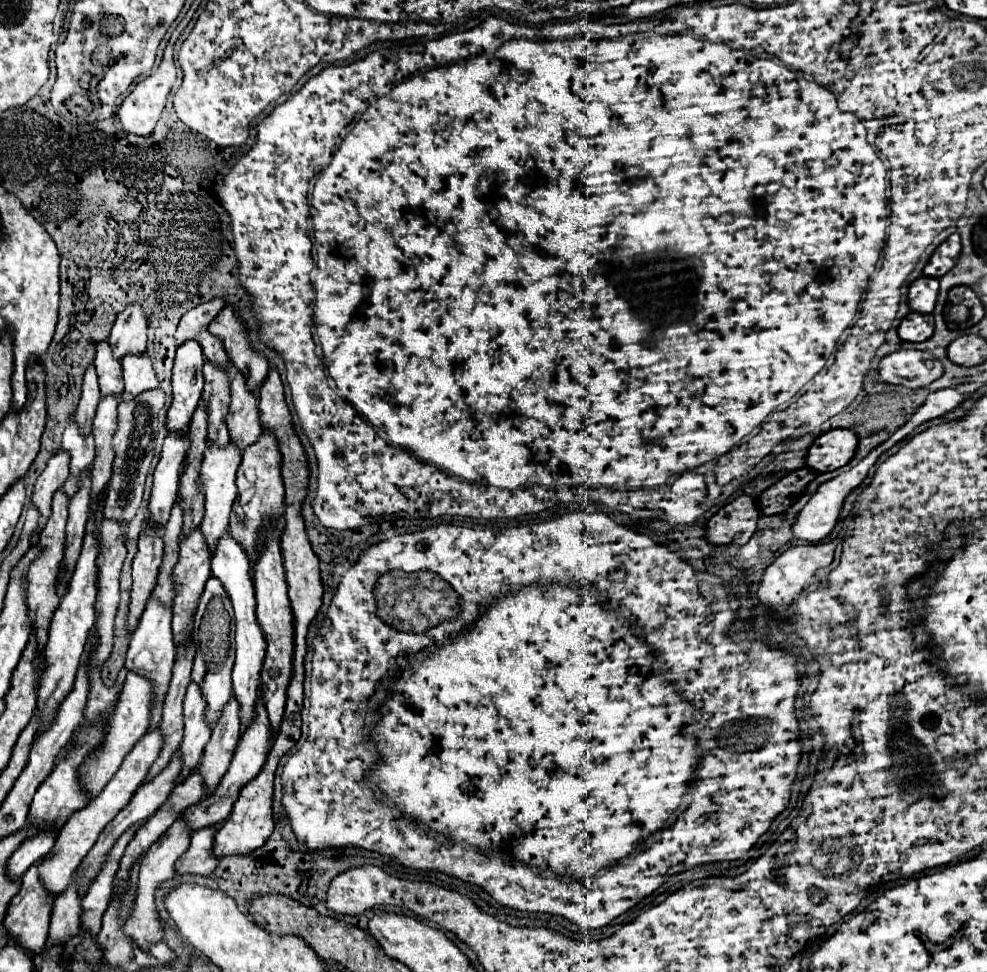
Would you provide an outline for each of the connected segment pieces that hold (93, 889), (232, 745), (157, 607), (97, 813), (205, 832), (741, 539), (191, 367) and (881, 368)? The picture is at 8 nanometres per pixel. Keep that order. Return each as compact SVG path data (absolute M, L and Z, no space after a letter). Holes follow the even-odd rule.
M142 822L130 826L118 838L118 842L108 852L106 862L102 864L102 870L98 872L98 876L90 884L90 888L86 892L86 898L82 898L82 928L90 930L92 934L98 934L98 930L100 930L102 914L106 912L106 908L112 900L112 894L114 894L114 878L116 878L116 872L118 872L120 858L122 858L128 842L134 838L134 834L140 826L142 826Z
M230 698L212 728L212 738L206 744L204 756L200 760L200 774L206 786L218 786L222 776L226 774L232 754L236 750L240 738L240 702Z
M150 596L136 630L130 636L130 648L128 648L128 656L126 656L126 670L132 670L136 674L142 674L146 678L150 678L156 686L158 692L158 706L154 706L154 718L150 722L150 726L158 726L160 724L160 714L162 714L162 698L166 696L170 678L172 678L172 666L174 666L174 656L176 656L176 644L174 644L174 636L172 636L172 606L162 604L158 598Z
M160 728L148 730L136 744L134 748L128 752L128 756L124 758L124 762L120 764L118 772L112 776L112 780L102 788L102 792L92 798L84 808L76 810L66 824L62 826L62 830L56 836L56 844L54 850L50 852L50 856L46 856L46 862L42 862L42 882L46 882L48 890L54 890L54 894L60 894L62 890L66 890L66 882L70 880L70 874L74 874L74 870L80 866L80 862L86 858L86 854L90 852L90 846L94 846L94 842L98 840L98 834L106 828L106 824L130 802L130 798L134 796L136 788L146 780L150 766L154 764L154 758L158 758L160 748L162 748L164 736Z
M220 824L200 828L192 834L192 844L182 858L176 862L178 874L202 874L210 876L214 868L218 866L218 856L214 856L214 836L218 832Z
M740 496L730 504L724 504L706 524L704 538L710 544L746 544L756 530L760 510L756 500Z
M186 340L178 346L174 358L174 374L172 374L172 392L174 400L166 414L166 428L186 432L190 418L198 406L204 388L202 374L204 354L196 340Z
M896 350L884 356L878 364L878 378L882 382L906 388L924 388L940 376L942 364L932 354L922 350ZM912 356L918 356L918 360L912 360Z

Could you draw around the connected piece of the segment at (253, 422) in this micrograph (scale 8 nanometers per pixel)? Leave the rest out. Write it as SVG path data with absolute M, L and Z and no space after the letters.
M236 372L232 378L232 404L230 418L226 418L230 438L238 440L238 446L248 446L262 432L260 408L256 394L248 388L242 372Z

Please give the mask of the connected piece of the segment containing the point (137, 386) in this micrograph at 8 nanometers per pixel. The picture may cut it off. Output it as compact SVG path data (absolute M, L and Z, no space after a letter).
M146 352L144 354L126 354L122 358L122 368L124 368L124 382L126 382L122 400L132 400L140 392L152 390L160 384L154 372L152 360Z

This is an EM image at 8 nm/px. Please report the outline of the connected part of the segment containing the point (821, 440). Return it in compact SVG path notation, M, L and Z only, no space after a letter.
M834 428L820 434L806 452L806 466L816 472L830 472L850 462L858 444L852 430Z

